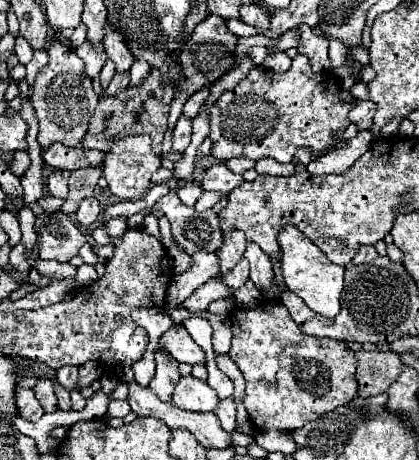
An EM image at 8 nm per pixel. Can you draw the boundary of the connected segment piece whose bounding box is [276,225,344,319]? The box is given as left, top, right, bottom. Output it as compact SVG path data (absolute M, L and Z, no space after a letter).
M284 225L276 239L282 251L282 275L286 289L296 293L312 311L326 315L330 319L336 317L340 311L340 291L344 287L344 267L328 261L328 257L296 227Z

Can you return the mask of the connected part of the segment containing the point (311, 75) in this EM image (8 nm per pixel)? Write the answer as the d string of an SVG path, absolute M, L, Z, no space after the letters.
M298 55L286 73L274 73L256 65L230 91L224 91L210 109L210 139L212 157L228 161L232 157L248 157L258 161L272 157L280 163L290 163L296 151L306 147L310 151L324 151L334 137L348 125L348 111L356 99L344 101L342 87L326 73L314 73L308 57Z

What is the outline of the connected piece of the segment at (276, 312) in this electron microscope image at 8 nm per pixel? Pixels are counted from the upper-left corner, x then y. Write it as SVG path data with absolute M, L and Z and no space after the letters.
M272 299L260 301L256 307L234 307L230 311L232 323L232 347L228 357L236 363L246 379L246 395L244 405L256 429L280 429L280 431L294 431L304 427L308 421L318 419L320 415L334 411L340 405L346 405L356 395L356 357L354 351L338 339L328 337L312 337L300 331L300 327L290 317L288 309Z

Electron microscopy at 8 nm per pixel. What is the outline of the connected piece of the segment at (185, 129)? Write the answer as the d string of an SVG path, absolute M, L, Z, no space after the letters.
M180 115L180 119L176 121L176 127L174 127L172 149L178 153L184 153L184 149L190 143L190 135L192 135L192 119L186 115Z

